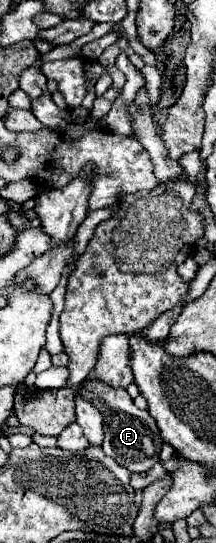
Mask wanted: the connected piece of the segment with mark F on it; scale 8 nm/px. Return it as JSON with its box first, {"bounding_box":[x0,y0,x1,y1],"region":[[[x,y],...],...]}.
{"bounding_box":[83,373,163,473],"region":[[[91,373],[87,377],[85,383],[85,391],[83,395],[101,411],[103,415],[103,431],[105,431],[105,439],[103,439],[103,451],[105,455],[113,457],[119,465],[127,467],[131,473],[143,473],[147,469],[151,469],[157,461],[159,461],[159,453],[163,447],[163,439],[161,439],[161,431],[155,425],[155,419],[147,413],[141,411],[133,405],[133,399],[129,397],[129,393],[125,389],[113,389],[109,385],[103,385],[95,373]]]}

